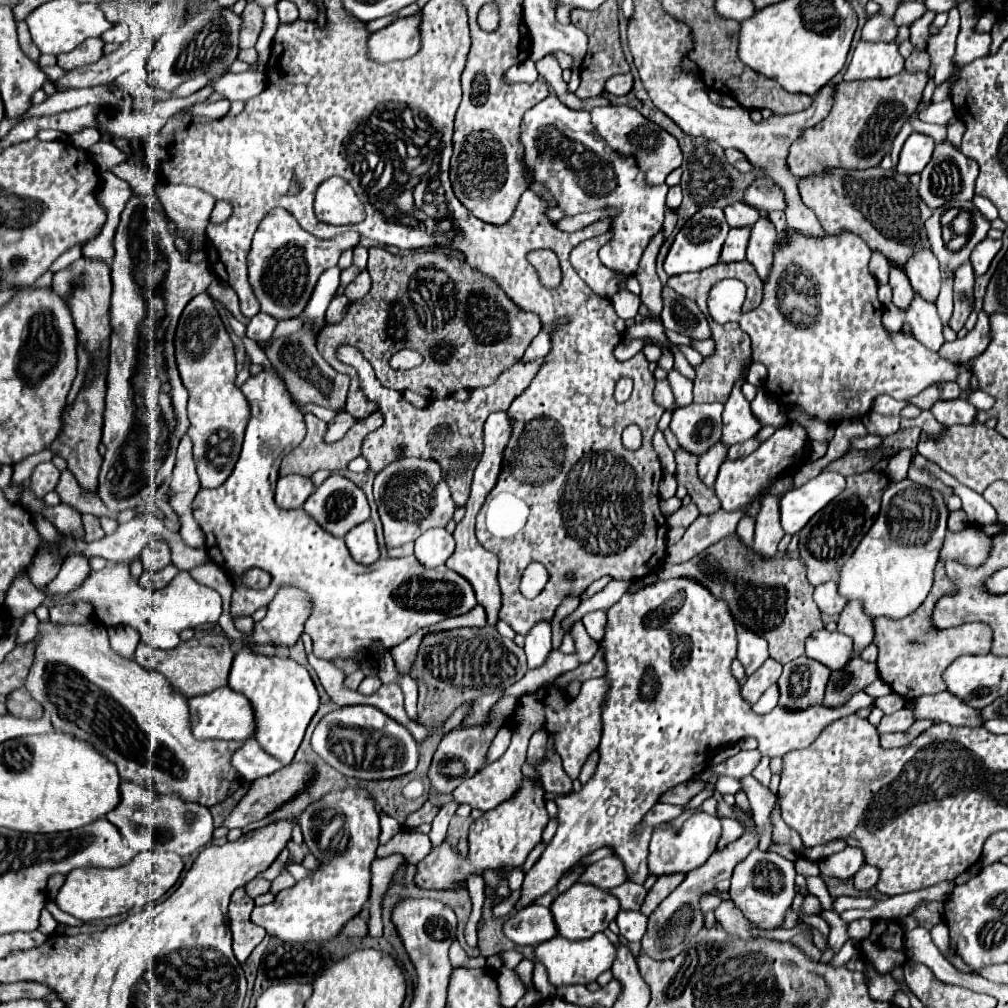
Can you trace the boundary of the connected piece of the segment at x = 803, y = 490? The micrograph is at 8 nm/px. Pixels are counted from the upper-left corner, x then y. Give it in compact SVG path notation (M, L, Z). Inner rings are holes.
M823 471L809 483L785 493L781 499L781 527L785 533L799 533L805 523L833 501L845 489L845 477L835 471Z

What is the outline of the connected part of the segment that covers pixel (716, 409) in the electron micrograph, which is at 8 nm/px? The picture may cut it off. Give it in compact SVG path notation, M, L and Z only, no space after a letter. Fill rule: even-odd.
M691 403L675 409L671 431L679 447L695 457L707 453L721 439L721 413L723 405L719 403Z

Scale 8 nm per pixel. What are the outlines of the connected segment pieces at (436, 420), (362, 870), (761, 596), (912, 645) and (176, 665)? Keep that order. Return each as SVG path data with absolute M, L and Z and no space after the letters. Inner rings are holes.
M343 345L343 347L339 347L337 357L339 357L339 361L357 369L359 387L361 387L363 395L369 401L377 403L377 411L381 411L383 419L385 419L381 429L377 429L377 431L369 433L369 437L365 437L363 447L361 447L361 457L367 459L369 471L379 473L385 465L389 465L391 459L399 457L397 447L403 445L405 447L403 455L433 459L441 465L441 475L445 477L445 483L451 489L451 497L455 501L455 507L463 507L467 503L471 477L473 477L473 471L479 463L481 451L483 451L483 423L485 423L485 419L495 411L507 411L509 405L513 403L513 399L517 395L521 395L523 389L531 383L539 365L543 363L543 359L537 359L533 363L517 361L511 369L503 371L493 385L473 389L467 401L455 401L455 399L447 397L447 399L431 401L425 409L417 409L417 407L409 405L399 391L381 387L371 363L363 357L363 353L359 349L355 349L351 345Z
M343 789L337 793L327 793L323 799L311 803L303 809L299 825L309 851L321 861L317 869L305 879L297 881L293 887L277 893L275 901L263 907L255 907L251 921L261 925L269 937L277 937L289 943L329 943L341 935L347 921L361 913L363 905L371 893L371 863L379 847L379 813L375 801L365 789ZM317 823L347 823L345 835L339 841L337 853L321 851Z
M735 533L707 547L687 563L665 563L657 571L657 577L693 577L703 583L715 597L729 603L735 621L745 623L767 639L769 655L779 663L801 657L805 653L805 639L823 627L821 611L813 601L813 585L805 577L805 563L789 555L783 555L781 559L773 557L773 561L761 559L751 547L745 547ZM747 559L753 559L753 567L747 565Z
M943 561L937 563L935 569L935 583L929 591L929 597L919 605L919 609L899 621L889 621L887 617L877 617L873 621L875 625L875 639L873 643L879 647L879 659L877 669L885 683L891 685L895 693L899 693L903 699L913 699L919 695L933 695L939 691L945 691L945 683L941 679L941 673L945 667L961 655L987 655L991 647L991 629L981 623L969 623L955 629L935 629L929 621L929 615L933 611L933 605L939 597L953 591L953 583L947 579L943 571Z
M205 635L201 639L191 639L191 641L179 643L171 651L153 649L153 647L141 643L133 655L133 661L137 661L147 671L157 671L157 673L165 675L165 679L173 685L175 693L181 693L183 697L195 697L195 695L205 695L209 691L215 691L217 687L227 685L227 675L231 669L233 655L235 655L235 651L227 637Z

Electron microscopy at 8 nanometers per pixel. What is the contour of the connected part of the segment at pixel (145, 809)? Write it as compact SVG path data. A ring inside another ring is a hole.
M123 781L119 805L107 813L107 819L119 829L123 841L133 851L171 851L177 855L191 855L205 847L213 837L211 811L197 803L185 803L177 795L159 795L155 789Z

